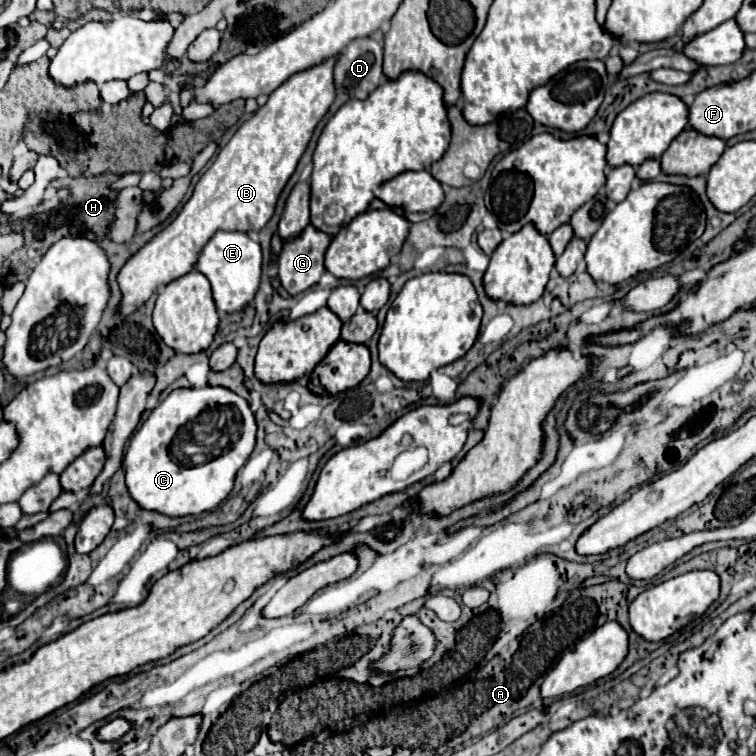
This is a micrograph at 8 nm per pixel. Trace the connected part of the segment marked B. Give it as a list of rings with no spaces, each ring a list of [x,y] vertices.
[[[336,57],[326,59],[314,69],[292,75],[284,85],[270,93],[268,103],[234,133],[226,147],[222,147],[174,221],[140,247],[118,271],[116,281],[122,293],[118,311],[122,315],[132,315],[158,289],[194,271],[202,247],[216,231],[260,231],[270,221],[276,201],[296,171],[314,127],[334,101],[334,65]]]

